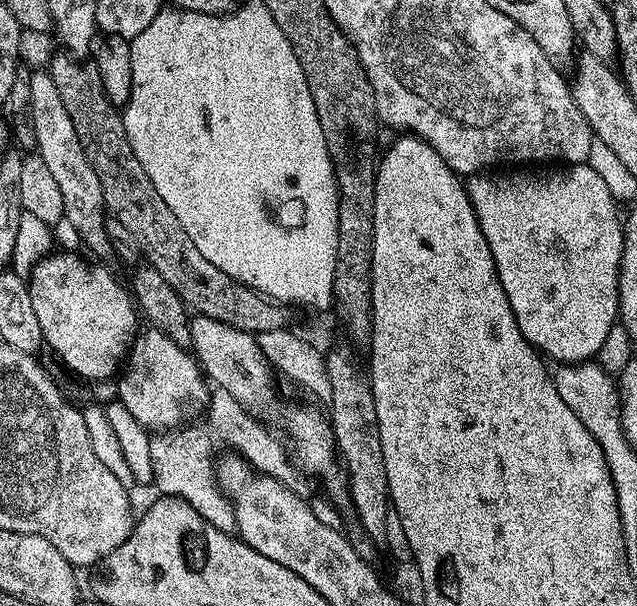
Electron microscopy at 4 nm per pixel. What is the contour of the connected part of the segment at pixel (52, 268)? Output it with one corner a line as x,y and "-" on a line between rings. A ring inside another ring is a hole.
52,252
41,259
27,279
30,304
34,304
34,316
38,316
47,349
52,349
74,373
93,380
108,380
123,367
136,340
138,307
127,285
120,286
106,267
84,263
80,256
76,252

